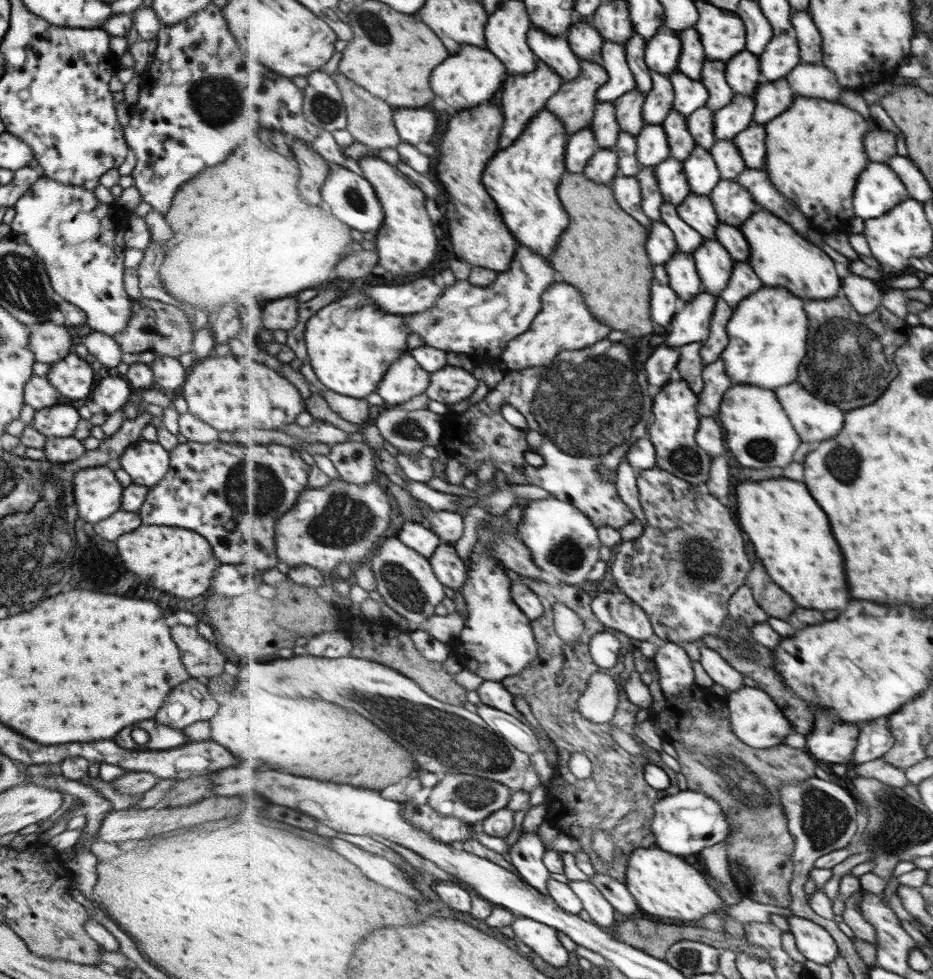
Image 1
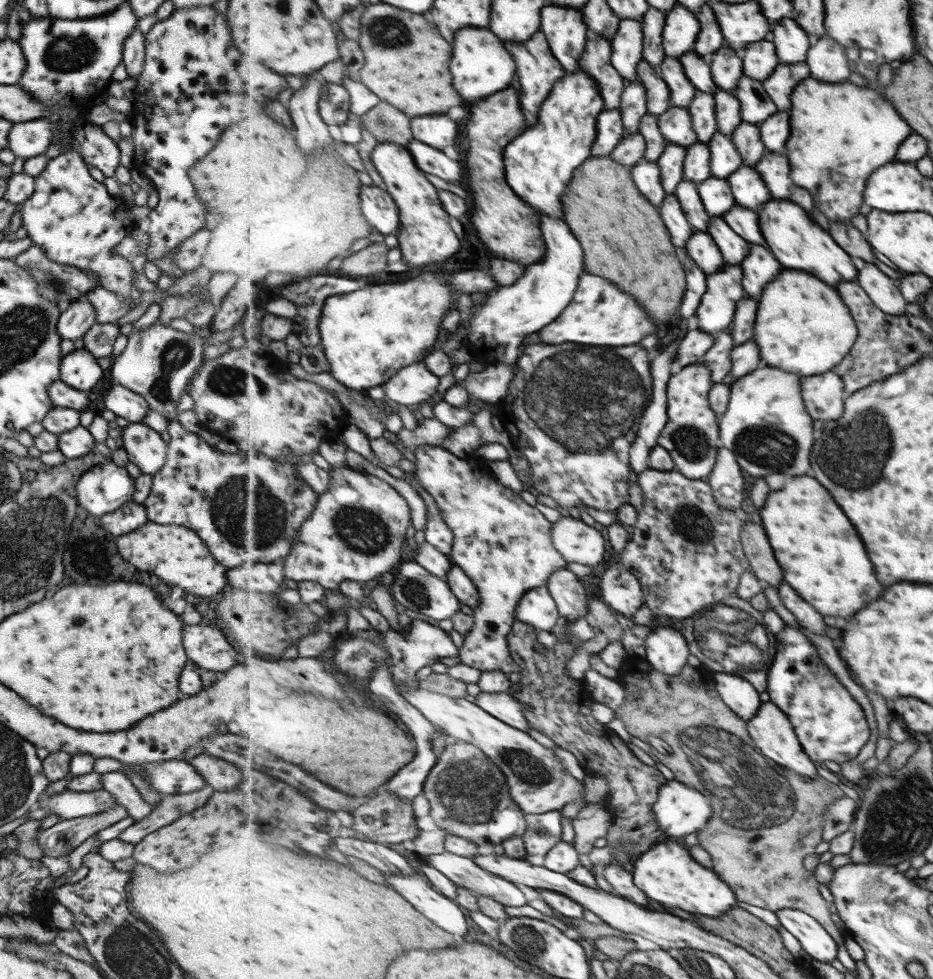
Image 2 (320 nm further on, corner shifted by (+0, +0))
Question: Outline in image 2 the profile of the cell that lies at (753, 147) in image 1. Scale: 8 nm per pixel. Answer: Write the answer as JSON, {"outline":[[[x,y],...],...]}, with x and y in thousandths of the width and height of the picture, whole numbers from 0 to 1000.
{"outline":[[[834,112],[815,127],[818,145],[823,154],[844,158],[844,146],[849,138],[849,115]]]}

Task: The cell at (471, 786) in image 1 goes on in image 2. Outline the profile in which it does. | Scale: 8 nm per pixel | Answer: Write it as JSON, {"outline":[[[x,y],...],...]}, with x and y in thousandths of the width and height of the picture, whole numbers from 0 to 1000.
{"outline":[[[508,760],[477,762],[456,799],[453,811],[461,819],[460,831],[469,845],[512,863],[539,862],[547,856],[561,855],[566,845],[564,829],[547,812],[541,790]]]}

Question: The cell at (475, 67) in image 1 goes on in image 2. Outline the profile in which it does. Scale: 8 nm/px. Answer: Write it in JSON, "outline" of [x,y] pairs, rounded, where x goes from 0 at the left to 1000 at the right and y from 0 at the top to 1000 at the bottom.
{"outline":[[[496,29],[494,33],[490,33],[490,41],[486,43],[488,55],[483,74],[488,80],[488,90],[494,94],[494,98],[498,98],[501,102],[516,102],[531,96],[533,92],[544,91],[546,86],[553,86],[554,65],[539,43],[524,29]]]}

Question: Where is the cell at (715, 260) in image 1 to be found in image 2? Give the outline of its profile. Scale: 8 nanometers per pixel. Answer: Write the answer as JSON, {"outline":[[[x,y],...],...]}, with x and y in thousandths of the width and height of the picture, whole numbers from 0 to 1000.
{"outline":[[[775,222],[763,223],[759,237],[764,240],[779,270],[794,271],[804,259],[806,248],[788,237]]]}

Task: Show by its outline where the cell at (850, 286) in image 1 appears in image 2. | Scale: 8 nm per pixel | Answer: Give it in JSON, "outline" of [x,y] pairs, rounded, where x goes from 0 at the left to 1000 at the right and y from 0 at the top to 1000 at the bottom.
{"outline":[[[916,264],[923,272],[920,276],[919,288],[931,299],[936,308],[954,322],[968,322],[972,317],[973,306],[961,292],[959,285],[953,284],[937,269]]]}

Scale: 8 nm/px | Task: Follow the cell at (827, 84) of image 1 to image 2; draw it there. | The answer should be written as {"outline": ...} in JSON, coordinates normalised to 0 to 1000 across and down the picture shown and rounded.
{"outline":[[[891,37],[874,40],[864,62],[869,79],[887,85],[904,85],[915,72],[906,49]]]}

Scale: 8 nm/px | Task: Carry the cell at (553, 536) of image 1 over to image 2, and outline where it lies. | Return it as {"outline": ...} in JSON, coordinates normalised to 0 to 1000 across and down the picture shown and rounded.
{"outline":[[[601,528],[592,539],[596,561],[608,574],[618,574],[631,579],[642,576],[648,570],[648,550],[644,542],[623,530]]]}

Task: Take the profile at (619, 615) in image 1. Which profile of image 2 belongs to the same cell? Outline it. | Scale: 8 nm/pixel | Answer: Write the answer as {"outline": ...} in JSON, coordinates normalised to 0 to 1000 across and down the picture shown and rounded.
{"outline":[[[666,576],[646,585],[644,601],[648,615],[670,630],[676,632],[689,619],[690,605],[686,592]]]}

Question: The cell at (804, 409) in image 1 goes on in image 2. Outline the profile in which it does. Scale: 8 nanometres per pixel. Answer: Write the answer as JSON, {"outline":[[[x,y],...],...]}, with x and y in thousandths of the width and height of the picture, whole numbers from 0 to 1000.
{"outline":[[[894,378],[860,388],[867,423],[876,429],[897,429],[904,425],[909,403],[905,388]]]}

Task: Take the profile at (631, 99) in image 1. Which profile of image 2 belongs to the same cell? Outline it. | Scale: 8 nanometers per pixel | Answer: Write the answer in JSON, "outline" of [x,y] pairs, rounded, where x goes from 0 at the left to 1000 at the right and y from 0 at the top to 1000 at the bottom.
{"outline":[[[689,60],[684,68],[684,78],[693,91],[695,115],[708,117],[720,109],[719,91],[713,81],[696,62]]]}

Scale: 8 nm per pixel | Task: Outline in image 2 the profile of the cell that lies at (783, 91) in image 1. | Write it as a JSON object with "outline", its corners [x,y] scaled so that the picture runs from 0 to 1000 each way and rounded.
{"outline":[[[865,62],[837,64],[831,74],[819,82],[819,89],[835,112],[844,113],[849,110],[849,96],[853,88],[867,79],[869,79],[869,70]]]}

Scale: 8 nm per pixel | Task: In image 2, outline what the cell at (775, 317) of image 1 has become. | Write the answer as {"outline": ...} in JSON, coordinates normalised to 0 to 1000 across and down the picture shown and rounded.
{"outline":[[[842,276],[820,293],[814,305],[807,346],[816,351],[818,373],[847,381],[856,380],[856,384],[893,379],[907,367],[921,345],[922,336],[914,320],[898,293],[884,290],[872,280],[863,277]]]}

